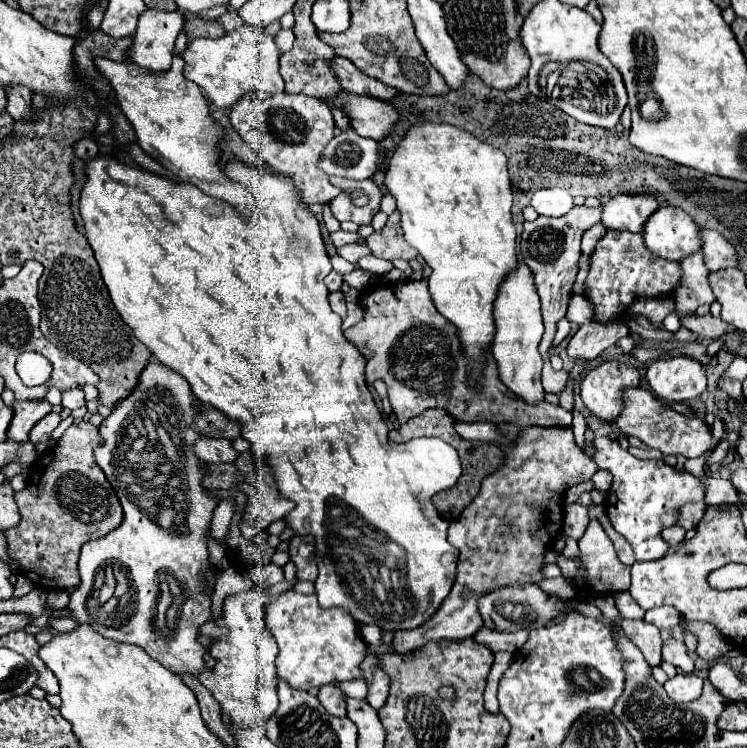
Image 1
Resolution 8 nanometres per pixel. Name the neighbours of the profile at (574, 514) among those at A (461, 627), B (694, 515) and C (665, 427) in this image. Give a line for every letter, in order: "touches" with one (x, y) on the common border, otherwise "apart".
A: touches (562, 519)
B: apart
C: apart

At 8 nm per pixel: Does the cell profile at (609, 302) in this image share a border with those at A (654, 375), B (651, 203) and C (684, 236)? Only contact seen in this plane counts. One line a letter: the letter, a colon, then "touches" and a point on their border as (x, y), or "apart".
A: apart
B: touches (624, 230)
C: touches (656, 254)

